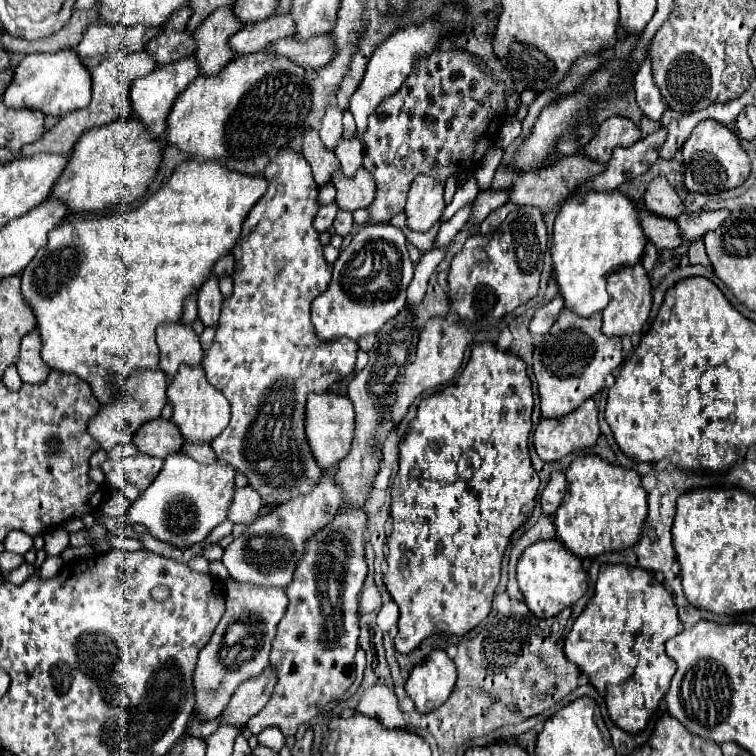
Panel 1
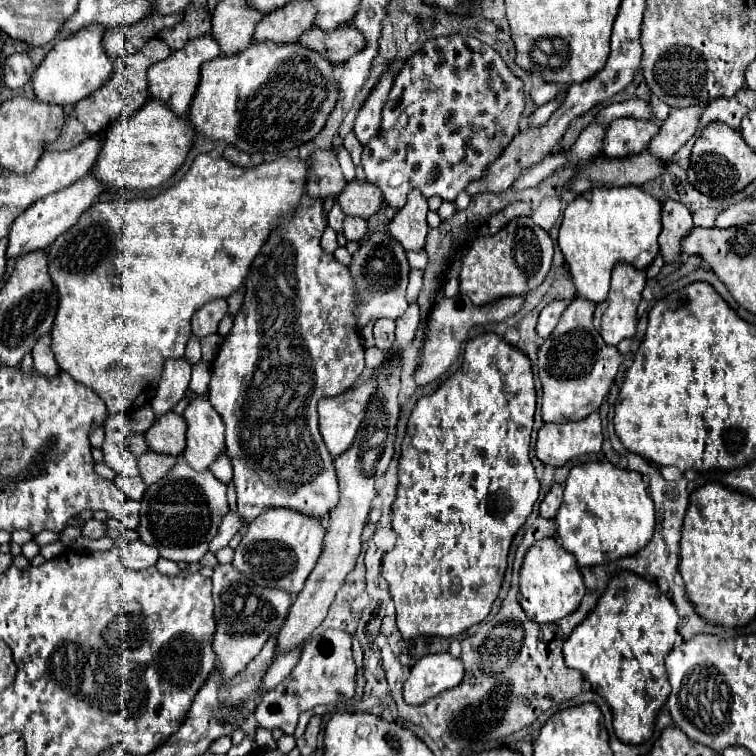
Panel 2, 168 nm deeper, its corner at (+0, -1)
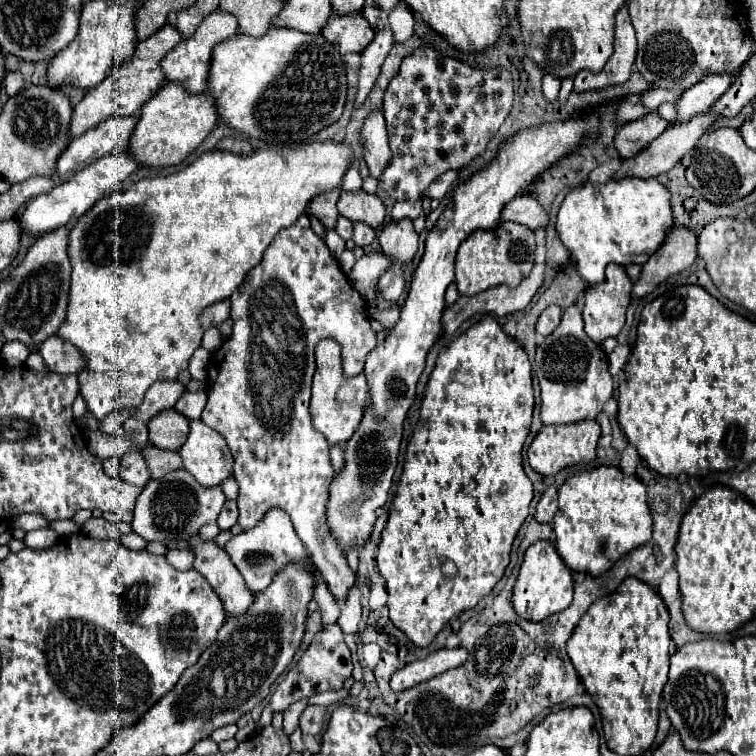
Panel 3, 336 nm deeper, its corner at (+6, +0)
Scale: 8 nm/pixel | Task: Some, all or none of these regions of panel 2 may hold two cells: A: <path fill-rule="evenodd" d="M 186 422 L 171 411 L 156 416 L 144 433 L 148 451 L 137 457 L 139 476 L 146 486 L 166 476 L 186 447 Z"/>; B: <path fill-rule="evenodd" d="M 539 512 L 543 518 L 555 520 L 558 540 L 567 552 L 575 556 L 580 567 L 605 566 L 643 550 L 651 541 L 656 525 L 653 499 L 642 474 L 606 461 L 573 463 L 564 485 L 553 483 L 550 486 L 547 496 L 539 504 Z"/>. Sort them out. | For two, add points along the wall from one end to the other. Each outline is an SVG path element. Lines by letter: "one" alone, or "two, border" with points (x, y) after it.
A: two, border (148, 451), (151, 450), (177, 457)
B: two, border (564, 485), (562, 501), (554, 518)

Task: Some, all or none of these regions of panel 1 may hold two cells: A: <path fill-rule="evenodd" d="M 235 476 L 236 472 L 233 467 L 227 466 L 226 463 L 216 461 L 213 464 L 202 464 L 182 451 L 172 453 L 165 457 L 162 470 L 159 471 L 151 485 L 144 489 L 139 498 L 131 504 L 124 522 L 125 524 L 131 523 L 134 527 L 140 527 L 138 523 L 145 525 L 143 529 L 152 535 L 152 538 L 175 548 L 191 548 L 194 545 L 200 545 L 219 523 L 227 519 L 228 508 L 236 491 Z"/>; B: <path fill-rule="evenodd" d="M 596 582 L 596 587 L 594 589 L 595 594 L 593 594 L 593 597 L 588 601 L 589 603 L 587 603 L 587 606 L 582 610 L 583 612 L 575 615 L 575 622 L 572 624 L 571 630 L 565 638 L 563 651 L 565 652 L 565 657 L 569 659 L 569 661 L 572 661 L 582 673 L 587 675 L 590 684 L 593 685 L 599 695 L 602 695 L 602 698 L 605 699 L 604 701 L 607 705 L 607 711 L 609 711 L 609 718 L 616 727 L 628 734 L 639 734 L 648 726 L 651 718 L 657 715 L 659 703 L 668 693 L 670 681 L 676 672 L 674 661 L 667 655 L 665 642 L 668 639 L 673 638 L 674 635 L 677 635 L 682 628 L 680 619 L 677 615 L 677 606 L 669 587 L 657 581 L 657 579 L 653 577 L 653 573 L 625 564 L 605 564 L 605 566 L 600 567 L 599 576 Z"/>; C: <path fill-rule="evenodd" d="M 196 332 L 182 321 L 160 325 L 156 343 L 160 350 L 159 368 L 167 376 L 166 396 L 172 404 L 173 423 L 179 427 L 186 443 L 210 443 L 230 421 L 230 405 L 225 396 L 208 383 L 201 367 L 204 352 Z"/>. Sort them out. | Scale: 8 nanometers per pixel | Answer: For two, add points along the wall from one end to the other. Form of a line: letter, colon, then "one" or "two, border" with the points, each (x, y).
A: one
B: one
C: two, border (200, 366), (183, 365), (168, 382)

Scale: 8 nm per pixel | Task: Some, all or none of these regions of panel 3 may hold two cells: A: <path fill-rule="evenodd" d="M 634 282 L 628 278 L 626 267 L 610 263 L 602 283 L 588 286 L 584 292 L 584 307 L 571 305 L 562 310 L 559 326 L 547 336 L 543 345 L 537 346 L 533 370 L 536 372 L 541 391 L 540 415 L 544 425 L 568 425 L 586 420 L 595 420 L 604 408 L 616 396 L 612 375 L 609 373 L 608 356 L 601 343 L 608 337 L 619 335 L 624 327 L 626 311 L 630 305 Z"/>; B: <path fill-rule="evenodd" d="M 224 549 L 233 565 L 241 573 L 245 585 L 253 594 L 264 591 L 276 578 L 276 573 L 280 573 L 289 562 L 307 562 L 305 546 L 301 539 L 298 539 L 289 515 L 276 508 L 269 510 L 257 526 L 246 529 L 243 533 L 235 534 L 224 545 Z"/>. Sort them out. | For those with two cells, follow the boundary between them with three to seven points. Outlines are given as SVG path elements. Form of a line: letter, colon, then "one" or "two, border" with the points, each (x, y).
A: two, border (581, 308), (584, 332), (594, 342), (600, 344)
B: one

